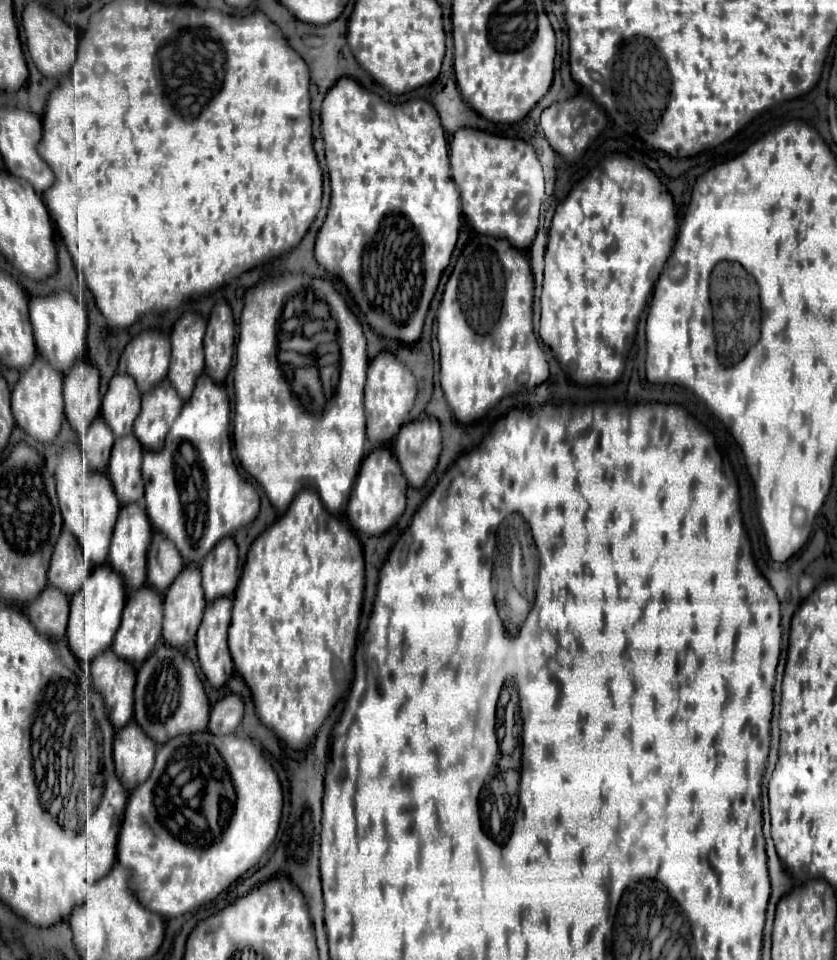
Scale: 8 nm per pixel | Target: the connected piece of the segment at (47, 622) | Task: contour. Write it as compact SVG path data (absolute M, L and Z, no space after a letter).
M47 586L37 600L27 608L27 616L37 632L51 638L65 638L65 624L69 618L69 600L57 588Z

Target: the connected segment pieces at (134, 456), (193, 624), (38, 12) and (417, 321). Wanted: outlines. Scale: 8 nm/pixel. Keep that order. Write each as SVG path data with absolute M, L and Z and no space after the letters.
M135 436L115 440L107 476L121 500L121 506L143 502L145 484L141 480L141 456L143 448Z
M185 566L181 576L177 576L165 594L163 642L177 650L193 644L205 606L205 596L201 592L201 572L195 566Z
M29 4L23 12L23 26L25 26L25 34L27 34L27 46L29 46L29 54L35 62L35 66L39 68L39 72L43 76L67 76L69 68L73 68L73 60L77 56L77 44L79 44L79 30L71 28L69 24L65 24L61 18L57 18L53 12L49 12L47 8L39 6L39 4Z
M341 78L327 92L327 96L323 100L323 106L321 106L321 134L323 134L323 142L325 142L325 158L327 158L329 178L331 178L331 204L329 204L329 212L327 212L325 224L319 230L319 234L317 234L315 260L329 274L333 274L333 276L337 276L339 280L345 282L347 290L353 294L353 300L357 302L359 310L365 314L367 324L371 326L371 330L375 334L379 334L383 338L389 338L389 340L397 340L403 346L413 346L421 338L423 322L425 322L431 298L433 298L433 294L435 294L435 290L439 286L441 274L449 266L451 254L453 254L455 244L457 244L459 226L461 226L461 200L459 200L459 192L457 192L457 188L453 184L453 178L451 178L451 170L449 170L449 142L447 142L445 130L443 130L443 126L439 122L439 114L427 100L411 100L407 104L393 106L389 102L383 102L377 94L371 94L365 88L361 88L355 80Z

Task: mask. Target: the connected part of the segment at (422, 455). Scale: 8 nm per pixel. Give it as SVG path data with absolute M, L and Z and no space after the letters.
M435 418L405 424L391 446L409 486L419 490L433 474L441 454L441 426Z

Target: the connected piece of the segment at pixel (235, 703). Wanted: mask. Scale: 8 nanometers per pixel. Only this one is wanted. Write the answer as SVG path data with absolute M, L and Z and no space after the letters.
M227 694L211 708L211 718L209 718L207 730L217 736L233 734L237 730L237 726L241 724L241 720L243 720L241 698L235 694Z

